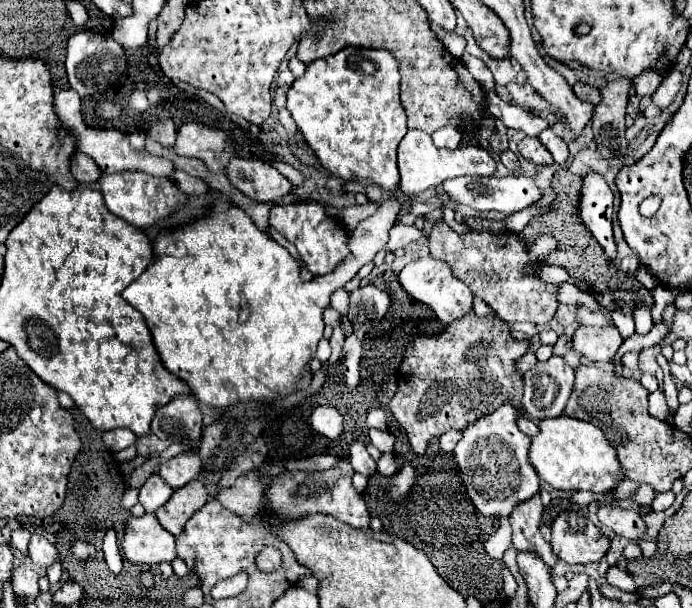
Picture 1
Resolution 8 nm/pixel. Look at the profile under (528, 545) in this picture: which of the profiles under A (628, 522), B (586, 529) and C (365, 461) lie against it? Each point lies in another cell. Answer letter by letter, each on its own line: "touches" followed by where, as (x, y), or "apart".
A: apart
B: touches (553, 551)
C: apart

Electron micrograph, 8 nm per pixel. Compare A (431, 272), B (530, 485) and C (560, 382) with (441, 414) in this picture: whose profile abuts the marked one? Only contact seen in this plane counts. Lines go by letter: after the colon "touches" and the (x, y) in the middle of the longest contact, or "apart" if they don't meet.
A: touches (459, 317)
B: touches (494, 411)
C: touches (523, 392)

